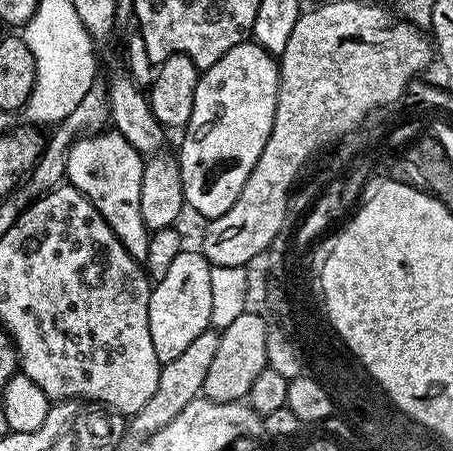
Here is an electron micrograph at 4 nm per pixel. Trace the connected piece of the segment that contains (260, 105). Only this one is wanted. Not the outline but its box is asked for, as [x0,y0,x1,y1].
[179,42,281,221]

